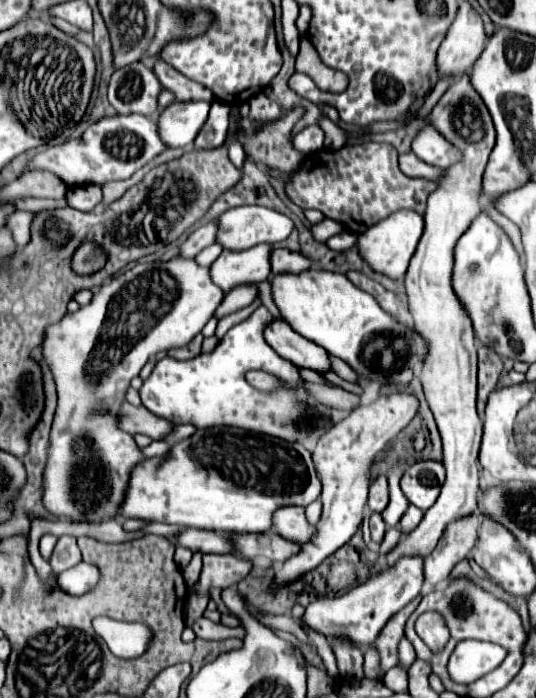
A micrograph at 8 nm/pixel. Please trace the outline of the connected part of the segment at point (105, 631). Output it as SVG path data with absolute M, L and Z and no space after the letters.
M99 617L93 621L93 627L105 639L111 653L119 659L141 657L153 639L153 629L145 623L121 623Z

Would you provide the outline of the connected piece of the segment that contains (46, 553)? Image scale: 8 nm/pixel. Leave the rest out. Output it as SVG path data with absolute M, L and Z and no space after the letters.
M43 535L41 537L41 543L39 543L39 549L41 549L41 555L45 561L49 561L53 549L55 549L55 543L57 543L57 537L55 535Z

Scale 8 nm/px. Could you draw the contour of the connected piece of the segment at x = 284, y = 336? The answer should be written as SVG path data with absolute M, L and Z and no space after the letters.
M275 319L271 327L265 331L265 341L287 361L291 361L297 367L313 369L317 373L331 371L329 353L315 345L313 341L297 335L285 321Z

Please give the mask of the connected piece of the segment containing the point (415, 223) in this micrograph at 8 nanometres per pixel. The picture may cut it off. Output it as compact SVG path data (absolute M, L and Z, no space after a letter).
M399 209L391 213L385 221L379 221L375 227L369 227L363 235L359 235L359 251L361 257L379 273L391 277L391 279L401 279L409 267L409 261L417 249L417 243L423 235L423 215L417 211L409 209Z

